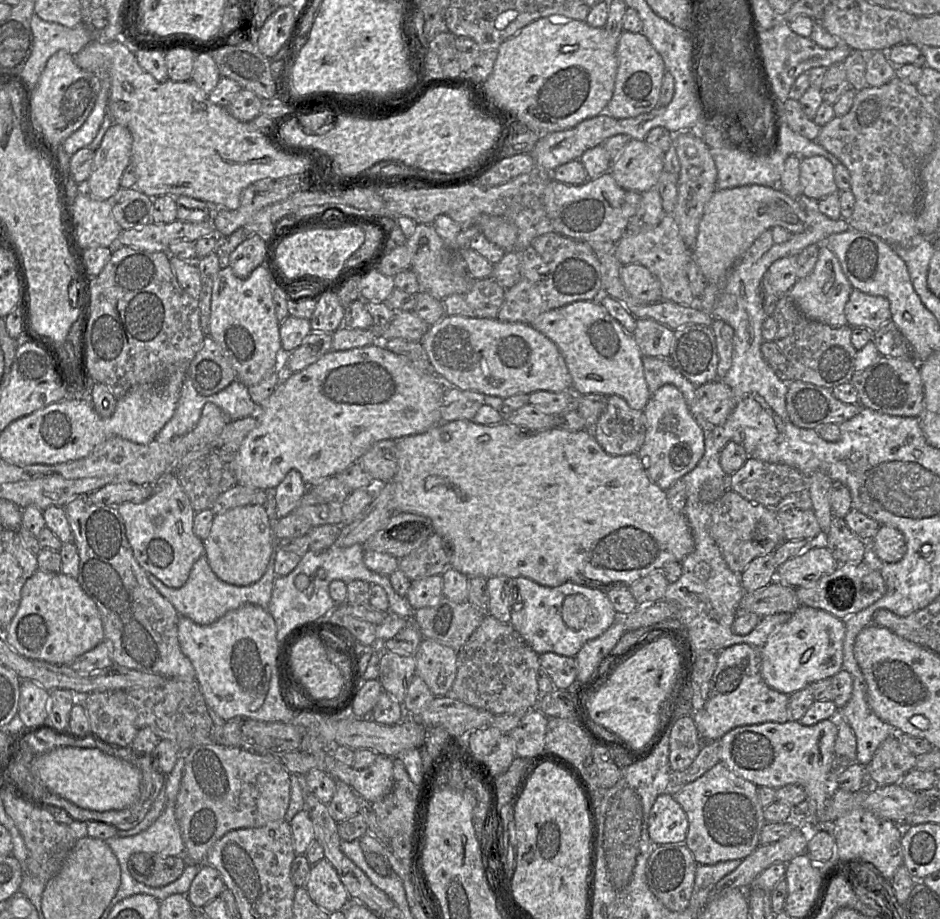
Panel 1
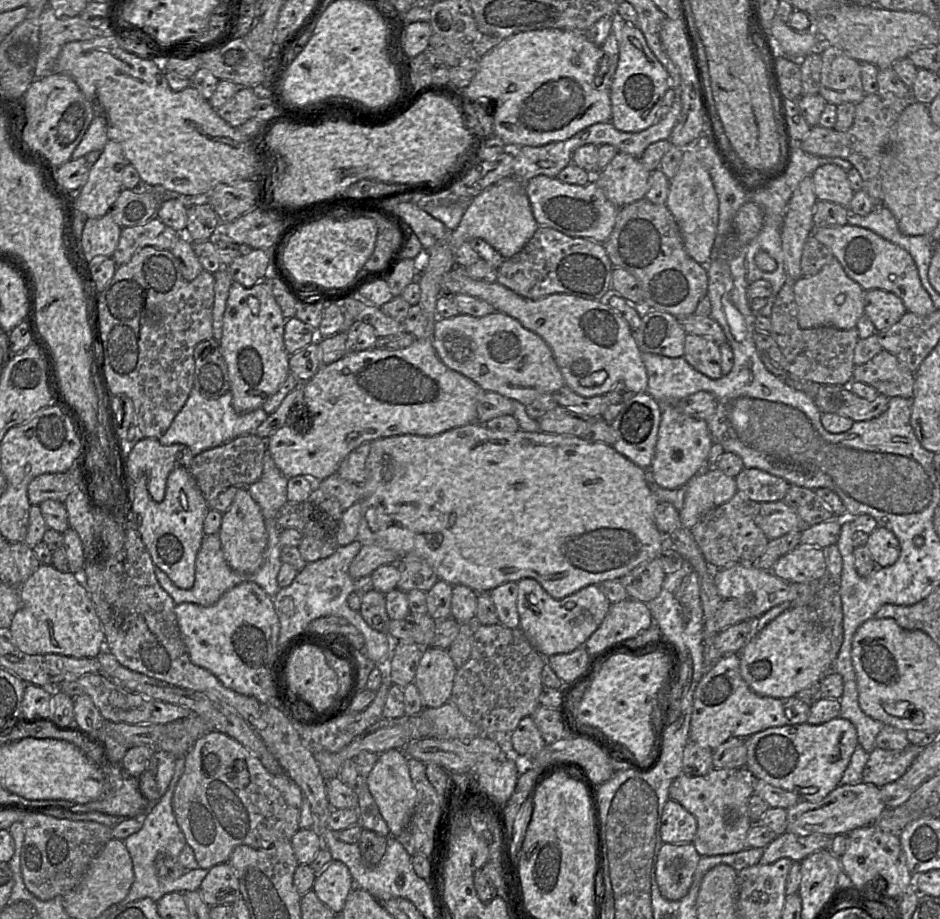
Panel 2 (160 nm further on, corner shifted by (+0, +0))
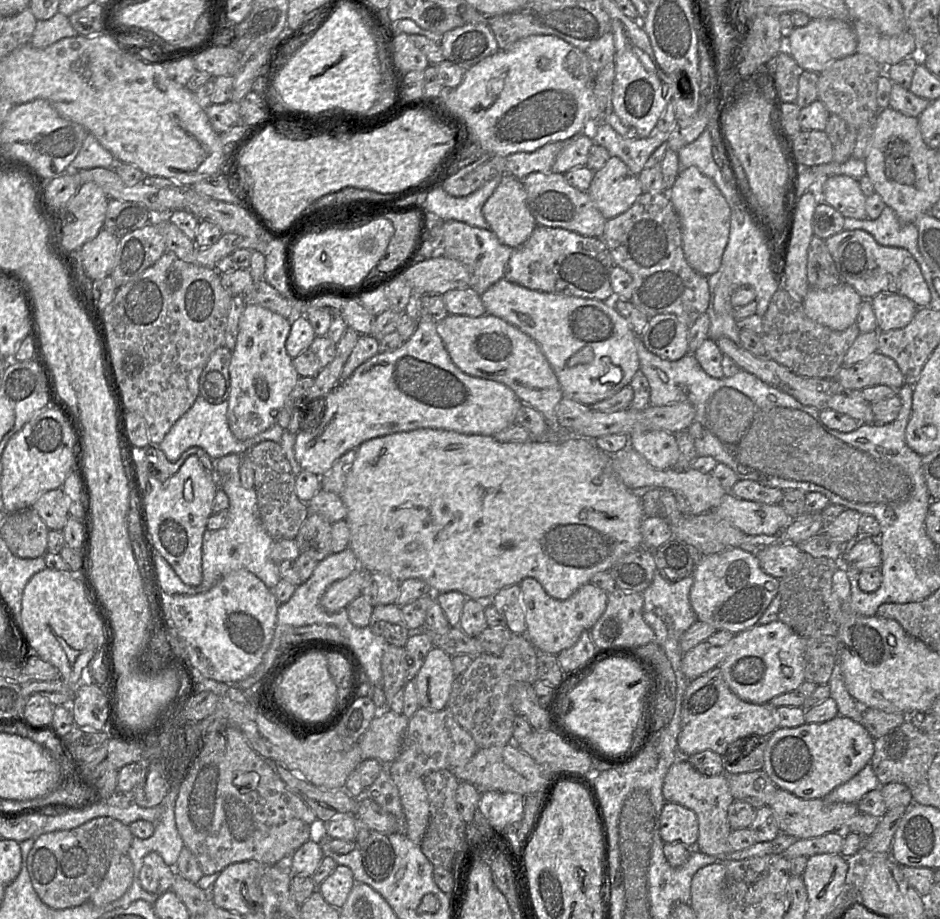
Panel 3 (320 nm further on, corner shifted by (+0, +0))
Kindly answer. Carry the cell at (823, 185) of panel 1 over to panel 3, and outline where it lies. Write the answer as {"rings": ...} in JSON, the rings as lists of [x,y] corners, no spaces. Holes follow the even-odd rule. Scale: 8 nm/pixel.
{"rings":[[[847,175],[828,176],[821,186],[821,200],[847,218],[868,218],[865,208],[866,198],[859,182]]]}

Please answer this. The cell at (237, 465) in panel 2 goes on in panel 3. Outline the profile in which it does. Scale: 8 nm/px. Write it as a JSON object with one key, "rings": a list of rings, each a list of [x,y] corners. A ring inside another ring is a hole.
{"rings":[[[265,440],[252,446],[243,457],[249,458],[254,468],[254,490],[259,517],[265,531],[274,541],[295,539],[309,515],[307,503],[302,502],[295,491],[296,475],[279,443]]]}

